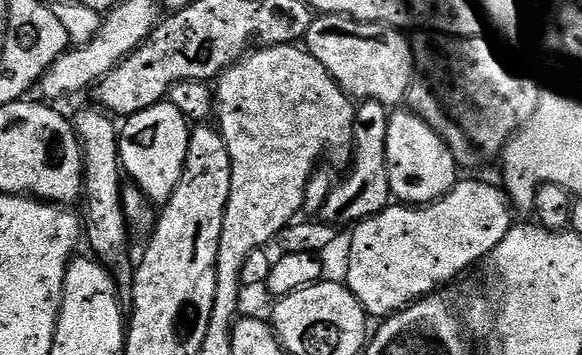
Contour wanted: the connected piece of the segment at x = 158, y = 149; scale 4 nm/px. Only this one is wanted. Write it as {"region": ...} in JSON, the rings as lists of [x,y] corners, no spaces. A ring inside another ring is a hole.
{"region":[[[162,102],[142,112],[136,112],[120,125],[117,138],[117,156],[124,175],[134,180],[146,197],[158,202],[169,199],[181,177],[187,143],[186,117],[173,104]]]}

